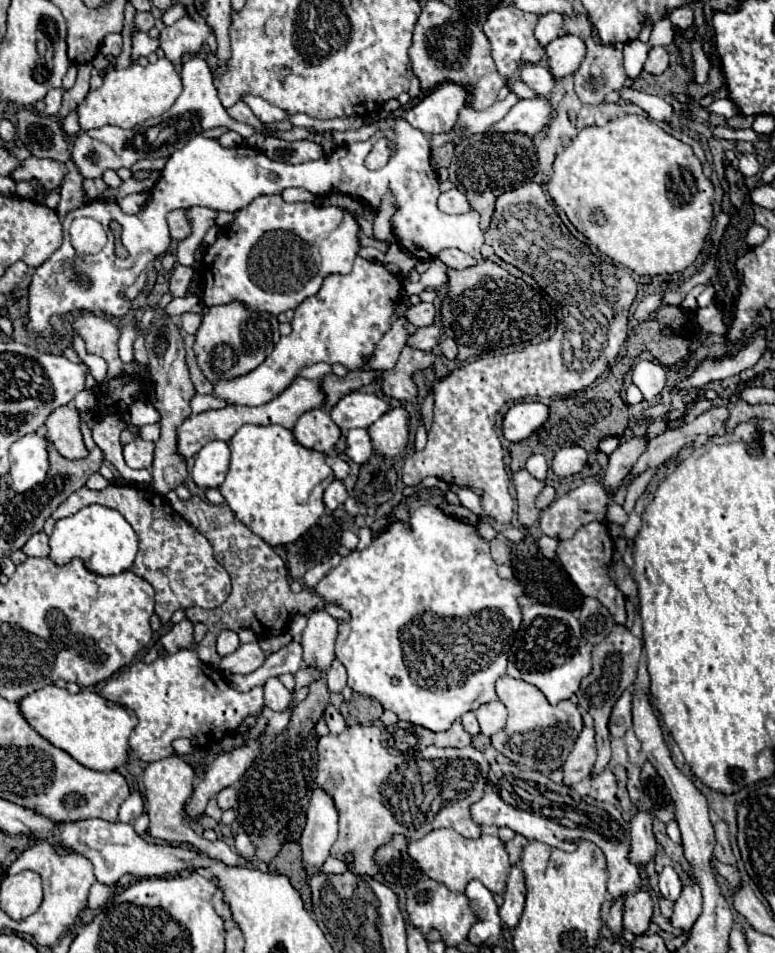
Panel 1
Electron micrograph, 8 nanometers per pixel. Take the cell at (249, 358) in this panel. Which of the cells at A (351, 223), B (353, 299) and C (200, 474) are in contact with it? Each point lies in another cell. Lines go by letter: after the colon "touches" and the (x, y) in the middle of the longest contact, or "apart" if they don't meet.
A: touches (245, 305)
B: touches (252, 369)
C: apart

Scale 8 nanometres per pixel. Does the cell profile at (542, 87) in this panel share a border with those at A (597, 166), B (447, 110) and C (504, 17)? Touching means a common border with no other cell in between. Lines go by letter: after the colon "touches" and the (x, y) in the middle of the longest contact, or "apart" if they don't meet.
A: apart
B: apart
C: touches (528, 63)

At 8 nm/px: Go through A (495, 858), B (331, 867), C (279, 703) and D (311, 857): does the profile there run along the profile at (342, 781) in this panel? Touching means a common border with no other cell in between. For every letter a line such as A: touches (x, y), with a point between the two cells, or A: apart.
A: touches (447, 827)
B: touches (340, 859)
C: apart
D: touches (337, 814)

